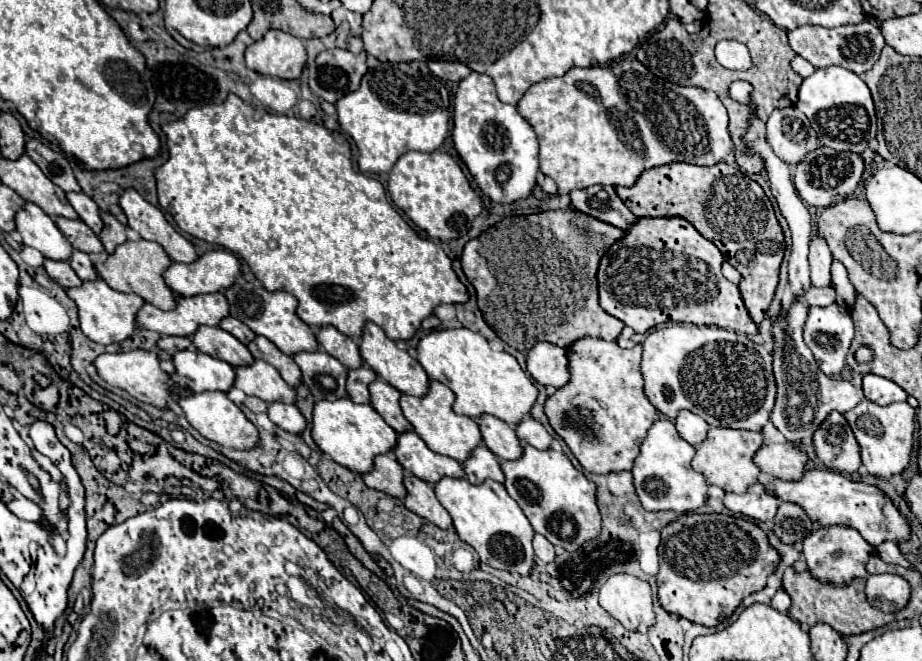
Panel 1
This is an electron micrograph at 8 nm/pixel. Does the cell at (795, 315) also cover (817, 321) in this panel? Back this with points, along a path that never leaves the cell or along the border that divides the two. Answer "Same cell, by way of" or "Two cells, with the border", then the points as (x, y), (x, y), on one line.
Two cells, with the border (836, 304), (825, 308), (810, 308), (803, 331), (807, 347), (813, 352), (821, 371), (828, 375)

